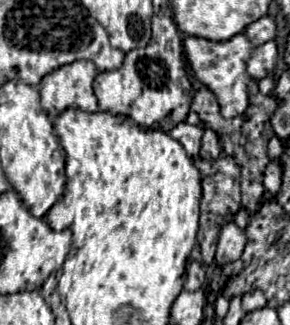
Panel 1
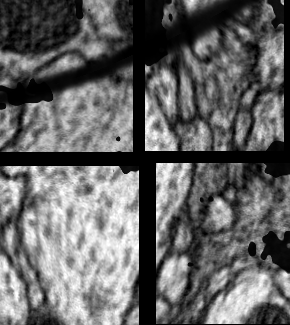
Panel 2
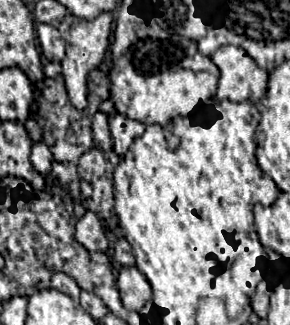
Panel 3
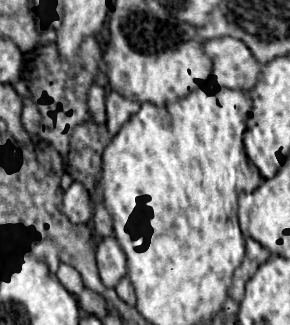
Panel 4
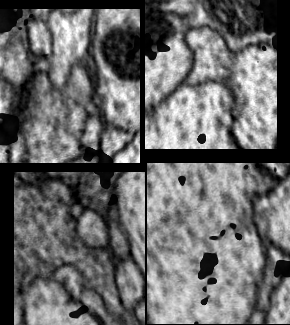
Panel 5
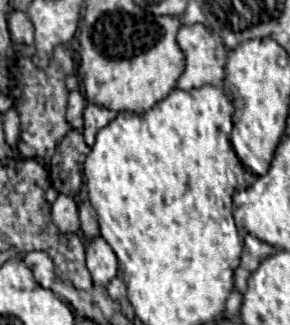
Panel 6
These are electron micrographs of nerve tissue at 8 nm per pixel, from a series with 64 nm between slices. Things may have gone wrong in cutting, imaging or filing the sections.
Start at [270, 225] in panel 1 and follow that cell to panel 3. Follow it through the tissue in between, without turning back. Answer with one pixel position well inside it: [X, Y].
[35, 232]

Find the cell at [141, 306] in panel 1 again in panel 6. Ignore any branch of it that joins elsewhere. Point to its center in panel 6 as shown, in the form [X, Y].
[163, 180]

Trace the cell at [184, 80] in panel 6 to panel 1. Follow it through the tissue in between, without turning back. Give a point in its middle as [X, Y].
[71, 87]

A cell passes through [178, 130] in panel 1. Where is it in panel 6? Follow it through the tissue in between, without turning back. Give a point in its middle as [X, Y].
[95, 118]

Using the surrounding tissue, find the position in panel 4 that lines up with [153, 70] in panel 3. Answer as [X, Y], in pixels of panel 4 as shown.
[148, 48]

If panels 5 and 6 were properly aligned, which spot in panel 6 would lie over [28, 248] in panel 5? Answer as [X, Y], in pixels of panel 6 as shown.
[0, 232]

